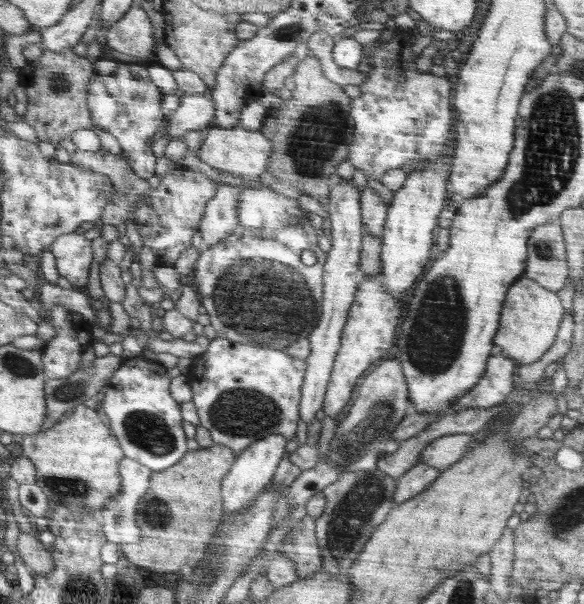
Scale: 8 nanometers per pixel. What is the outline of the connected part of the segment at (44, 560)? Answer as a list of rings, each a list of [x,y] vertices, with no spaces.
[[[21,532],[18,550],[27,566],[37,574],[51,572],[57,566],[53,553],[47,550],[47,546],[39,539],[39,535]]]

